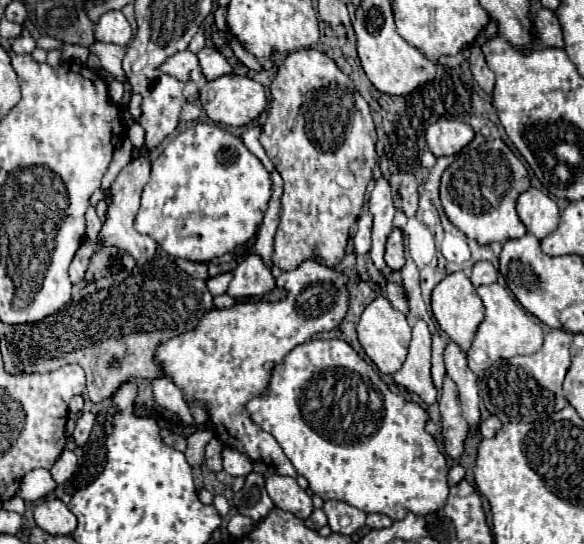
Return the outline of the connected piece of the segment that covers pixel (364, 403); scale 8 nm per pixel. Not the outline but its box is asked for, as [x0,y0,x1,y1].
[246,339,448,521]

